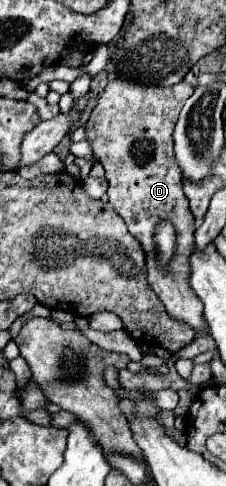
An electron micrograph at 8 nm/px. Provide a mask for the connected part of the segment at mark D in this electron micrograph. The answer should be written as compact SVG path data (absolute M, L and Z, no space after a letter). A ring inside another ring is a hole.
M111 80L105 92L99 96L97 106L91 110L85 122L87 140L93 146L95 158L103 164L109 180L109 204L125 220L129 232L143 244L147 254L149 284L165 304L169 316L195 328L197 334L207 334L207 322L203 318L203 304L197 300L187 284L189 278L189 254L193 250L193 226L195 218L189 212L189 200L183 194L181 172L173 160L173 126L185 104L193 94L193 86L179 82L171 88L147 88L125 80ZM159 220L171 220L177 228L177 256L171 260L171 274L163 276L157 270L153 254L153 228Z

